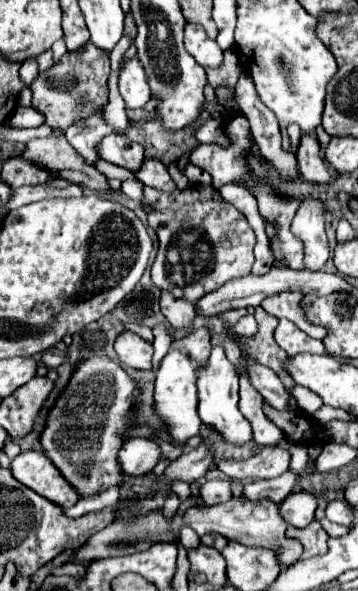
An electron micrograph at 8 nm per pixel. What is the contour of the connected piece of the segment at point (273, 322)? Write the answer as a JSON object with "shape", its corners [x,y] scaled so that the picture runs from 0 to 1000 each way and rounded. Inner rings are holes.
{"shape":[[[729,519],[712,523],[712,540],[718,540],[718,563],[707,570],[662,570],[662,577],[679,580],[673,587],[690,591],[690,597],[718,614],[763,624],[774,631],[774,638],[791,645],[802,665],[813,665],[824,648],[802,635],[802,628],[791,628],[791,607],[802,604],[802,597],[763,574],[763,560],[774,553],[774,540],[757,540],[757,533],[746,533]]]}

